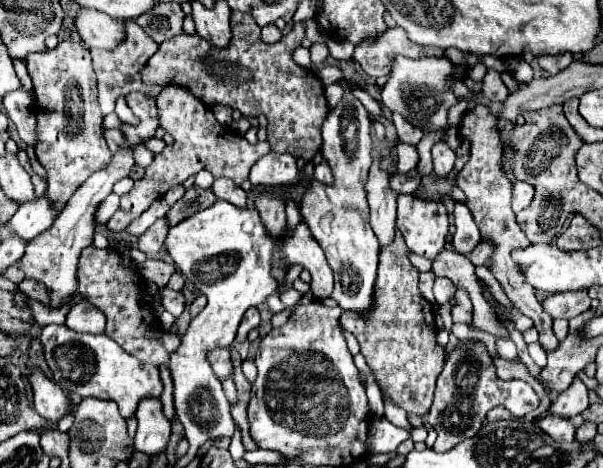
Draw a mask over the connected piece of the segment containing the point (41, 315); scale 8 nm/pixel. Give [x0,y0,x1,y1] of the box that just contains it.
[28,296,82,328]

